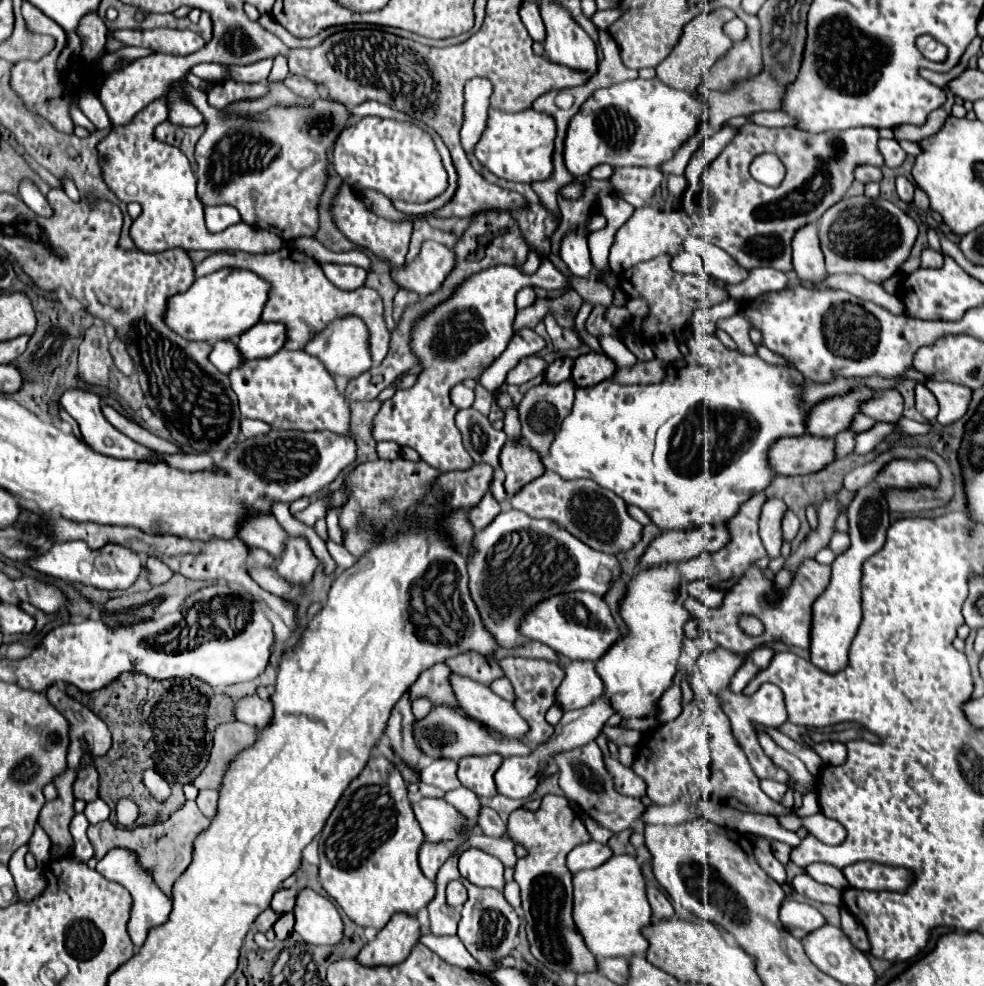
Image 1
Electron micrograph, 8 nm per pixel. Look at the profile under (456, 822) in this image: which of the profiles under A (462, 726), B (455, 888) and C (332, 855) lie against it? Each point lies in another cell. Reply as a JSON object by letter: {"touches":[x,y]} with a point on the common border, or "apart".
{"A":"apart","B":"apart","C":{"touches":[417,821]}}

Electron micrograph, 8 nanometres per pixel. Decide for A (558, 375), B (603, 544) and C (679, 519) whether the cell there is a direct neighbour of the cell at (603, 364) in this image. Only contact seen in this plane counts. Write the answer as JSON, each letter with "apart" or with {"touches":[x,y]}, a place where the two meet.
{"A":{"touches":[571,369]},"B":"apart","C":{"touches":[596,384]}}

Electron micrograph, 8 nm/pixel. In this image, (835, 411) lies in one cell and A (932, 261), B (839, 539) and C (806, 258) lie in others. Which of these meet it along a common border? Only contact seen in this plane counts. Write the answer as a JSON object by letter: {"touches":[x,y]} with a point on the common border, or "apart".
{"A":"apart","B":"apart","C":"apart"}

